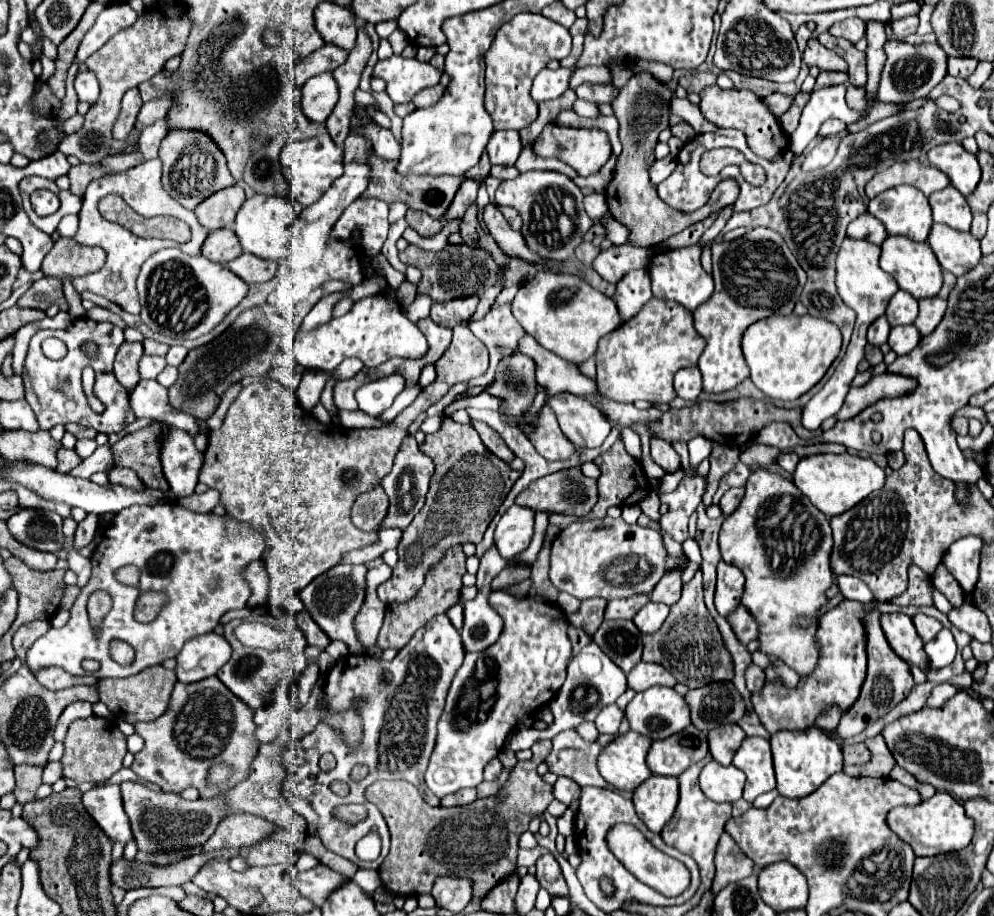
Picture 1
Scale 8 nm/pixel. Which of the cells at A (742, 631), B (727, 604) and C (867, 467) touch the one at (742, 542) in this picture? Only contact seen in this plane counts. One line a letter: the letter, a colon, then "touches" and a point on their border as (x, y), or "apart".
A: touches (752, 618)
B: touches (741, 573)
C: touches (809, 499)

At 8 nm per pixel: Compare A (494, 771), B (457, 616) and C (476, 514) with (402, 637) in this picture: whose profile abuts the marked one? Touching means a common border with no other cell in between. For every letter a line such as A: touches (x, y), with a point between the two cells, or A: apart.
A: apart
B: touches (453, 605)
C: touches (425, 577)

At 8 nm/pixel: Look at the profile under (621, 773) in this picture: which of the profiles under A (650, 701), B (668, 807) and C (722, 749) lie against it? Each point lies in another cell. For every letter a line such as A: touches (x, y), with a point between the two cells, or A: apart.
A: touches (642, 734)
B: touches (641, 783)
C: apart

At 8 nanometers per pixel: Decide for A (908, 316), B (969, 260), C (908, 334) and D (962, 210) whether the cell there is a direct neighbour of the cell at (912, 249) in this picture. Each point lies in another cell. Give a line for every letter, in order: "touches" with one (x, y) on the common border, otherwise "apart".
A: touches (909, 293)
B: touches (935, 255)
C: apart
D: apart

